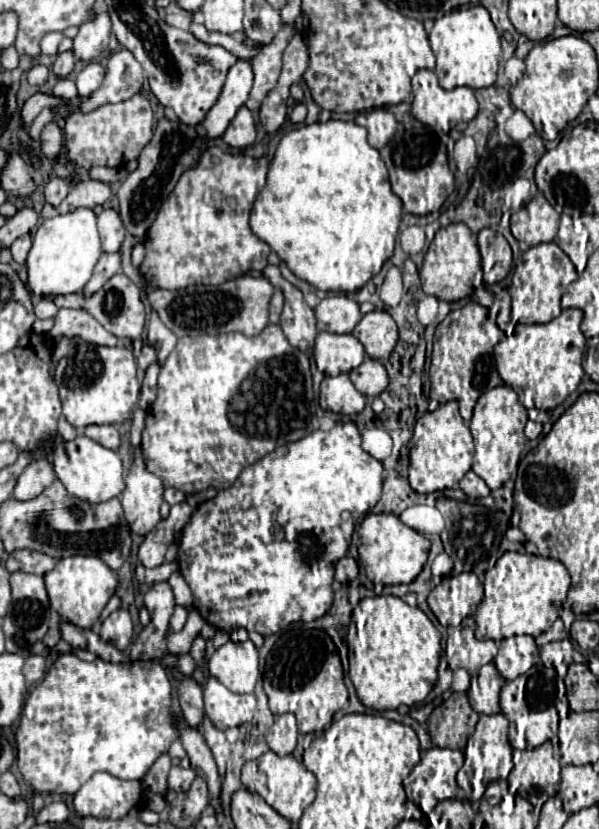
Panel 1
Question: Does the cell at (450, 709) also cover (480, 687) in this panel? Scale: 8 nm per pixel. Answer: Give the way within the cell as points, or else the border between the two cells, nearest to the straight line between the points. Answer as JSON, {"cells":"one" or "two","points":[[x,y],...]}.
{"cells":"two","points":[[467,693],[470,705],[473,707],[473,710],[475,712],[478,712],[480,715]]}

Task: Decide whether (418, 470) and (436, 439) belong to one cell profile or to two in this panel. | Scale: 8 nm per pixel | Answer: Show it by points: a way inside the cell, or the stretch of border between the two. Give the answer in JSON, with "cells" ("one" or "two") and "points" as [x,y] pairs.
{"cells":"one","points":[[421,464]]}

